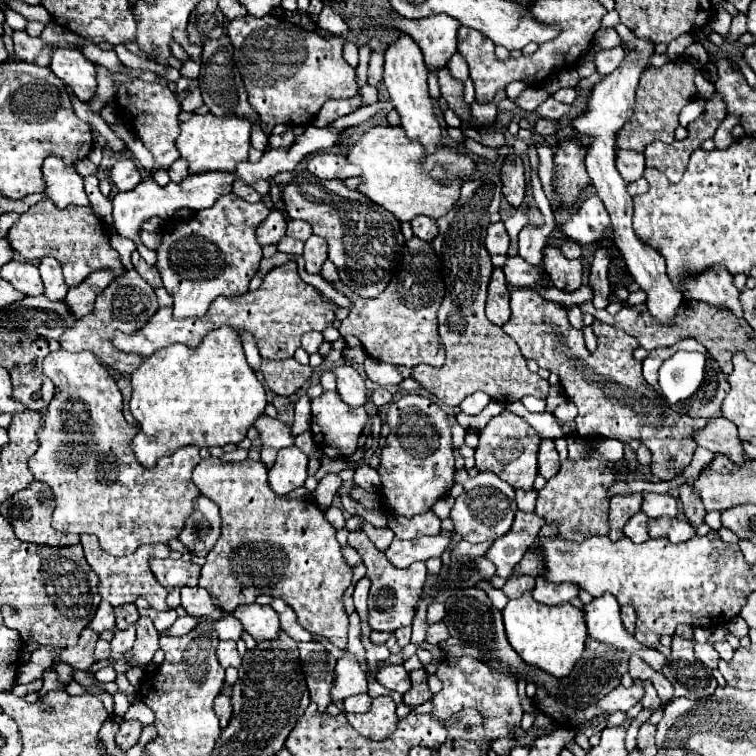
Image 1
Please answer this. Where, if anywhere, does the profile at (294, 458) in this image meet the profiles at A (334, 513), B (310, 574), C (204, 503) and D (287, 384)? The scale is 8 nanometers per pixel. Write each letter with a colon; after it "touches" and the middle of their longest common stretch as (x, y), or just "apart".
A: apart
B: touches (270, 486)
C: apart
D: apart

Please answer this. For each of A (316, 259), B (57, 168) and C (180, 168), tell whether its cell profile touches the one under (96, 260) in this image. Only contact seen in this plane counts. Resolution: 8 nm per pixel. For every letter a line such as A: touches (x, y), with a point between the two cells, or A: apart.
A: apart
B: touches (65, 207)
C: apart

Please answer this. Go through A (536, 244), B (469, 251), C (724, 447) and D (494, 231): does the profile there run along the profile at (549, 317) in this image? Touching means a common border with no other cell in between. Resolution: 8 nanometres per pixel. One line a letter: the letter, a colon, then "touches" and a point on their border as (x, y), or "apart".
A: apart
B: touches (515, 342)
C: touches (697, 431)
D: apart

